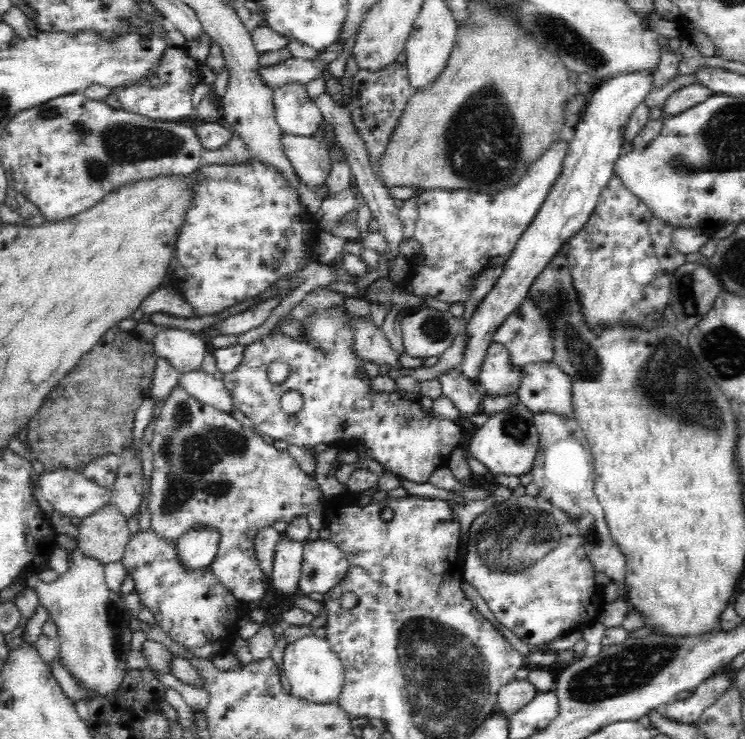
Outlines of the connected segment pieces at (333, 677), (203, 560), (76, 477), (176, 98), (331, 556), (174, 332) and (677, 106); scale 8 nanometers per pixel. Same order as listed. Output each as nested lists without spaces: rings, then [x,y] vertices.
[[[312,634],[292,641],[284,650],[283,667],[292,696],[296,696],[296,699],[316,704],[337,703],[344,686],[345,672],[342,661],[332,652],[327,639]]]
[[[196,529],[186,531],[178,538],[176,557],[188,569],[208,567],[218,550],[220,533],[216,529]]]
[[[73,469],[45,470],[39,477],[37,490],[39,498],[47,508],[58,511],[64,517],[78,518],[81,521],[96,514],[101,508],[106,508],[112,500],[109,489],[98,486],[94,481],[86,479],[83,473],[78,473]]]
[[[168,47],[163,54],[156,70],[142,84],[131,87],[113,88],[111,94],[122,104],[122,109],[136,115],[148,117],[150,120],[161,120],[169,123],[181,123],[192,112],[192,94],[200,83],[200,62],[192,60],[186,49]]]
[[[311,541],[303,545],[303,563],[299,578],[302,595],[318,592],[323,596],[344,580],[348,559],[332,541]]]
[[[168,327],[153,339],[153,352],[166,359],[178,373],[200,372],[204,357],[210,352],[208,341],[200,334]]]
[[[691,80],[688,85],[678,89],[668,96],[662,105],[663,120],[666,120],[672,115],[684,112],[687,108],[692,108],[700,101],[706,100],[710,95],[714,94],[706,85],[702,85],[696,80]]]

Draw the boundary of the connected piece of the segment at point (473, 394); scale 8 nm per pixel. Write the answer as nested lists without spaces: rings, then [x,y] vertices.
[[[459,368],[450,370],[444,376],[440,376],[439,380],[442,383],[443,395],[456,405],[460,416],[470,418],[485,414],[481,412],[484,396],[480,392],[480,386],[472,384],[472,381],[468,380]]]

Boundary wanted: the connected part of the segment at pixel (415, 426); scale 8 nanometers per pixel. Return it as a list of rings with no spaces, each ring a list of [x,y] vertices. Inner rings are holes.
[[[340,308],[316,311],[314,318],[308,317],[306,322],[306,338],[294,340],[288,335],[274,333],[245,346],[244,358],[240,366],[224,376],[223,382],[232,395],[234,407],[244,413],[255,424],[256,433],[267,441],[284,440],[289,445],[313,449],[317,444],[334,445],[338,450],[354,449],[360,442],[366,442],[368,456],[378,460],[384,469],[396,472],[410,482],[428,482],[430,475],[437,469],[446,467],[454,450],[464,444],[467,436],[465,428],[458,428],[450,420],[442,420],[424,412],[420,404],[398,398],[396,392],[376,392],[370,394],[370,380],[356,378],[358,357],[352,352],[352,328],[344,319],[344,311]],[[275,360],[284,361],[288,365],[288,378],[280,385],[272,384],[268,379],[268,365]],[[296,390],[304,397],[304,408],[298,416],[287,416],[280,409],[283,392]]]

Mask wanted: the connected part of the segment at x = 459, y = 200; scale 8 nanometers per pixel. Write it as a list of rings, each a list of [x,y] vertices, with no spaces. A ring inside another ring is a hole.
[[[556,141],[515,185],[496,193],[441,188],[422,191],[417,198],[418,218],[413,236],[422,246],[422,254],[414,258],[414,270],[410,270],[414,294],[432,296],[450,304],[466,302],[474,274],[487,268],[487,262],[493,256],[506,257],[512,252],[517,240],[534,220],[564,168],[568,149],[568,142]]]

